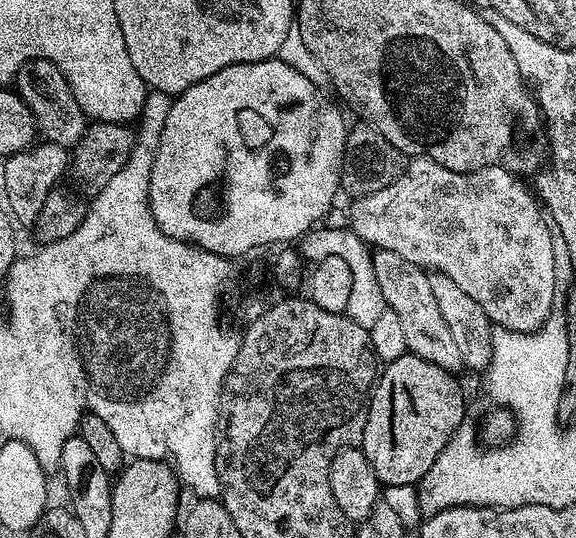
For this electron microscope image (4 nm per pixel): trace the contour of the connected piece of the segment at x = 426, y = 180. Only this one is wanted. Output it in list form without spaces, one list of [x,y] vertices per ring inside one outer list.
[[[416,158],[405,167],[403,174],[397,180],[390,182],[390,186],[386,186],[386,190],[378,190],[378,194],[359,197],[353,203],[356,205],[350,208],[350,228],[359,240],[363,240],[373,249],[394,250],[394,254],[402,254],[402,258],[406,258],[406,262],[414,262],[420,268],[441,272],[446,274],[446,278],[454,278],[454,282],[458,282],[458,286],[462,286],[462,290],[470,294],[474,301],[482,306],[493,325],[509,328],[515,332],[537,332],[539,328],[544,327],[544,323],[552,315],[554,311],[552,303],[558,296],[555,282],[554,245],[551,241],[550,224],[542,211],[540,201],[530,191],[529,185],[527,188],[520,180],[523,179],[519,175],[501,168],[483,168],[477,172],[455,172],[446,170],[446,166],[438,166],[438,162],[433,160]]]

